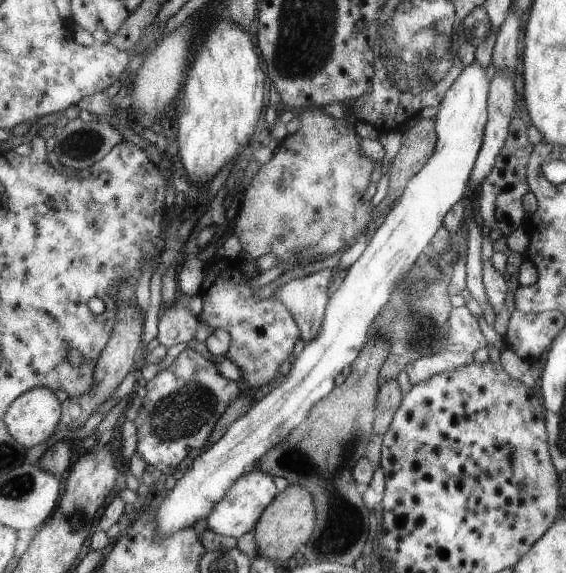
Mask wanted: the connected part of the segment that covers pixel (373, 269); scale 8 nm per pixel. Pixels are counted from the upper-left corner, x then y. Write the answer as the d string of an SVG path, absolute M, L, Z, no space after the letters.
M470 63L459 72L437 106L434 152L428 157L423 168L407 181L402 196L391 206L384 222L376 228L357 260L347 268L346 276L336 292L327 298L318 334L308 344L297 347L294 352L295 360L291 362L291 368L286 377L284 376L275 384L263 398L252 403L251 408L239 416L218 441L206 450L192 455L191 465L180 479L175 480L174 486L165 493L163 501L155 511L155 533L169 535L177 530L192 527L197 520L206 518L207 514L214 509L215 502L218 502L230 489L232 482L256 468L259 458L288 436L290 431L306 418L316 401L331 392L334 388L334 376L345 366L351 366L351 362L358 356L368 339L371 322L378 316L380 309L386 306L395 284L401 281L408 269L414 265L418 254L427 250L434 233L442 227L444 214L452 208L453 204L465 199L464 194L468 190L467 180L474 168L475 158L483 142L484 127L487 124L487 90L489 88L484 70L476 63Z

